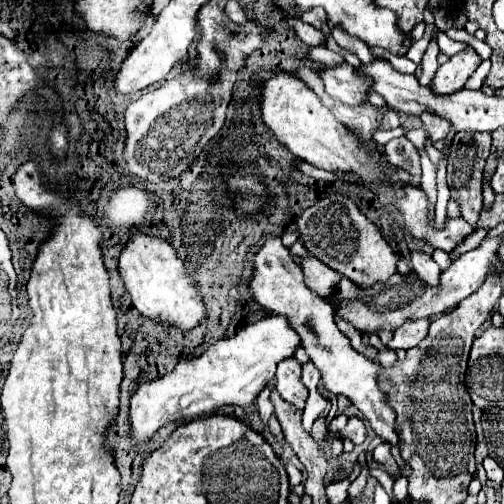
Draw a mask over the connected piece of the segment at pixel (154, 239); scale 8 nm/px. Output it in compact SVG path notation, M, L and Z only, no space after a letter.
M130 228L130 240L120 254L120 276L132 296L132 304L150 318L174 324L182 330L194 328L204 318L204 304L194 288L194 282L186 276L186 268L176 256L174 248L160 236L144 234L140 228Z

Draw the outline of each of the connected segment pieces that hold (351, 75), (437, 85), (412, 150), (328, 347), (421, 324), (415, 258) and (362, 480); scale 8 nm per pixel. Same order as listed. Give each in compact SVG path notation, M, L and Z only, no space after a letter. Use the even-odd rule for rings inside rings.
M316 62L316 74L326 84L326 94L348 104L356 106L366 100L366 92L370 90L370 82L356 74L356 70L350 64L338 64L338 66L324 66L322 62Z
M468 48L466 52L460 52L456 56L452 56L446 64L442 64L432 82L430 82L430 90L434 94L452 94L458 92L460 88L464 88L466 80L472 76L472 72L480 66L480 56Z
M406 136L390 140L384 146L384 152L386 152L386 158L388 158L390 164L394 164L394 166L406 170L408 174L412 174L410 184L414 184L414 186L420 184L420 158L418 158L416 146Z
M268 238L260 246L260 250L254 254L248 290L252 292L252 298L260 308L288 318L292 328L298 332L306 354L322 372L322 382L326 384L326 388L336 394L348 396L354 402L354 406L370 420L374 432L384 442L400 448L400 434L396 432L396 412L392 410L388 396L380 386L380 380L378 380L380 364L372 362L378 358L378 350L370 346L366 336L364 334L360 336L360 332L350 322L336 318L334 308L304 284L300 266L294 262L294 258L290 256L288 248L280 242L280 238ZM336 320L338 320L338 326L336 326Z
M418 320L412 324L404 324L404 328L398 328L394 332L394 338L388 344L388 348L392 348L392 350L416 348L420 344L420 340L428 334L428 324L430 324L430 320Z
M414 252L412 254L412 268L418 274L418 278L428 284L428 286L438 286L440 284L440 266L432 260L432 256L422 254L422 252Z
M366 463L362 464L360 475L354 482L352 482L348 489L348 494L351 497L356 497L363 493L363 490L367 483L367 478L369 476L369 470L370 468Z

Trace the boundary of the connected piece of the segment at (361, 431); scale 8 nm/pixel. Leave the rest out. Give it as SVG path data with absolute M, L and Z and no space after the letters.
M352 416L346 424L346 428L340 430L340 436L350 438L354 444L362 444L366 440L366 424L360 418Z

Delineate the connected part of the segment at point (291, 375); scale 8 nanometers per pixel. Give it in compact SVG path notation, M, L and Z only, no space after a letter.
M286 358L278 364L276 370L276 390L280 396L294 404L296 408L304 408L304 402L308 398L308 388L300 382L300 362L294 358Z

